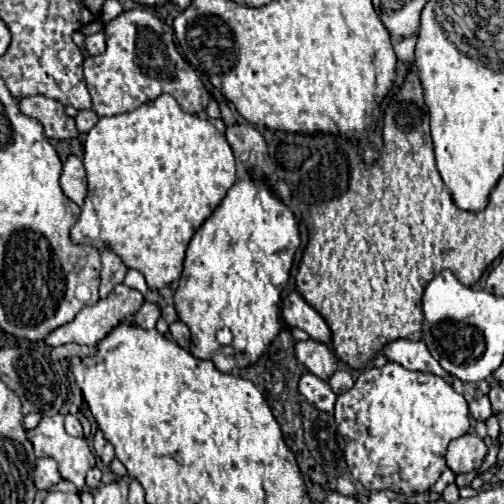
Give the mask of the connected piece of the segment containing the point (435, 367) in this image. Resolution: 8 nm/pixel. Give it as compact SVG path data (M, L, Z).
M396 339L384 347L388 361L400 363L410 371L422 371L442 377L446 383L454 383L454 377L440 367L440 363L428 353L424 341L410 341L410 339Z

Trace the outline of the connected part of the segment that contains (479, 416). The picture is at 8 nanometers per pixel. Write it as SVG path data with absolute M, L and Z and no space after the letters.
M484 395L480 399L474 399L470 403L470 415L476 419L476 421L486 421L490 415L492 415L492 409L490 409L490 399Z

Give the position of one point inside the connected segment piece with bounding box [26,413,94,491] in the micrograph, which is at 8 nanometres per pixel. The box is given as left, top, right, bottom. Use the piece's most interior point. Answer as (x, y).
(74, 457)

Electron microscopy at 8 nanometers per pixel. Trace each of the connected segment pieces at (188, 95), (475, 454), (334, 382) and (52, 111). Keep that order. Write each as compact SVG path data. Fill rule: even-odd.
M136 7L124 11L114 21L104 25L106 31L106 51L98 57L88 57L84 61L84 75L92 95L92 109L98 117L118 115L132 111L156 97L168 93L186 113L202 113L210 103L210 93L202 85L194 67L176 51L174 31L164 25L148 9ZM124 93L132 97L132 107L124 107Z
M472 433L452 439L446 453L446 463L454 475L476 471L488 453L488 445Z
M338 369L336 373L332 373L332 377L328 379L328 383L330 383L332 391L334 391L336 395L340 395L342 391L352 389L354 379L352 379L352 375L350 375L350 371L348 371L348 369Z
M36 95L36 97L20 99L18 107L20 107L22 115L38 119L42 123L46 137L50 137L50 139L78 137L74 119L64 113L64 107L58 101L48 99L44 95Z

